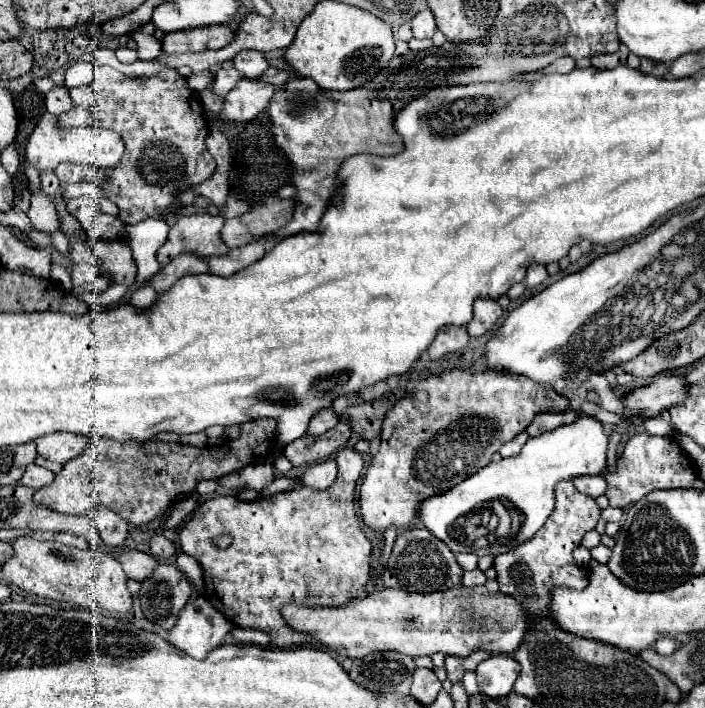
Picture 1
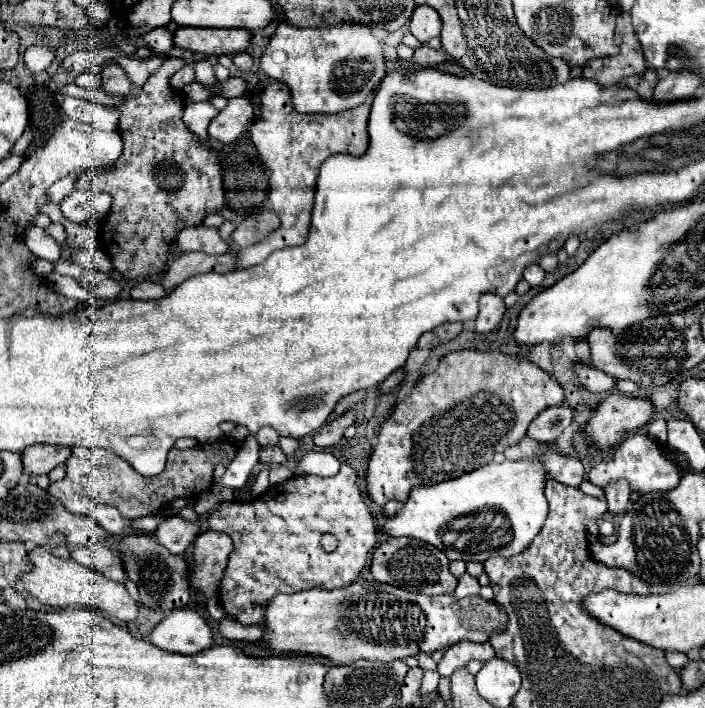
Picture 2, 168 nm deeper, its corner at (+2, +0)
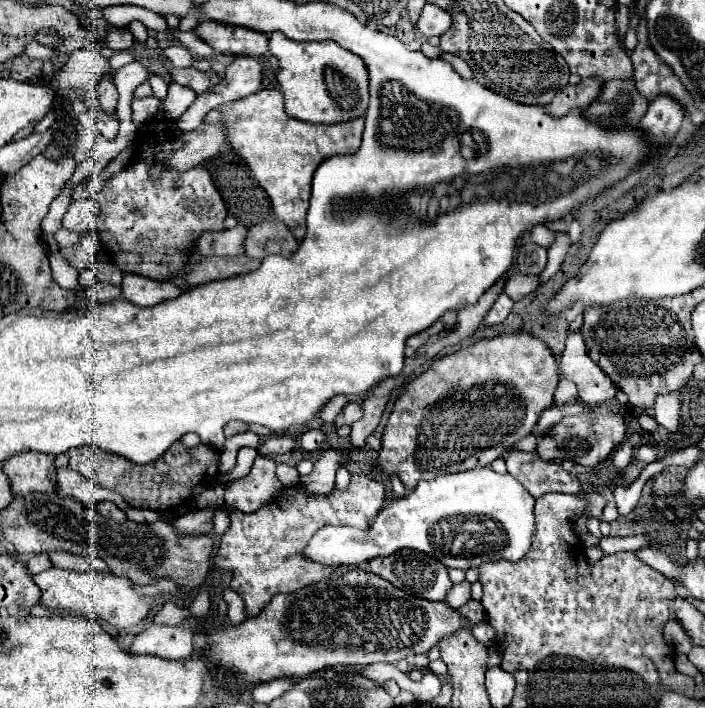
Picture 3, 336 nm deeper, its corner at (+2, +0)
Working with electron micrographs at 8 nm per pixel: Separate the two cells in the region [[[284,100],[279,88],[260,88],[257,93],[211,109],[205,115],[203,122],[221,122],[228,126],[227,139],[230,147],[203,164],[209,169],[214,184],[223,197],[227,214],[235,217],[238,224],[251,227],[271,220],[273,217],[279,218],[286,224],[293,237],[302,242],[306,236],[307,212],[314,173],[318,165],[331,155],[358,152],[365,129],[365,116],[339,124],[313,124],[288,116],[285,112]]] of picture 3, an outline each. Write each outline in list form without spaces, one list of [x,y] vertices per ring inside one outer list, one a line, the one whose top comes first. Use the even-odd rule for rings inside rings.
[[[260,88],[257,93],[211,109],[203,122],[221,122],[228,126],[229,146],[244,158],[254,180],[267,193],[273,216],[286,224],[293,237],[302,242],[306,236],[314,173],[318,165],[331,155],[358,152],[365,129],[365,116],[339,124],[313,124],[288,116],[284,100],[279,88]]]
[[[231,147],[227,150],[216,154],[207,161],[203,162],[204,166],[209,169],[214,184],[223,197],[226,204],[227,214],[232,215],[238,221],[238,224],[244,224],[251,227],[254,224],[260,224],[273,218],[273,211],[270,199],[260,184],[254,180],[253,174],[248,164],[245,164],[244,158]]]

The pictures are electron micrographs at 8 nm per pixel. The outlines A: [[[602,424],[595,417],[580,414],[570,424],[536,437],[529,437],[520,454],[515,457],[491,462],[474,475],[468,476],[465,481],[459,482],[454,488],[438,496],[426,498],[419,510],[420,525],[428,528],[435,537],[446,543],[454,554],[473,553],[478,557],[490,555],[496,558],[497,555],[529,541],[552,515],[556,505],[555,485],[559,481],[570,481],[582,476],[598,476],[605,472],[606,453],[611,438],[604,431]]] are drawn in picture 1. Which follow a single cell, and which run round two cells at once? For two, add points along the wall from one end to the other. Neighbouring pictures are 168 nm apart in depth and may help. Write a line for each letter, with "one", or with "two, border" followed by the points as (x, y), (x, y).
A: one

